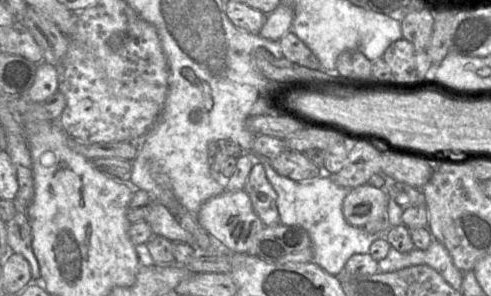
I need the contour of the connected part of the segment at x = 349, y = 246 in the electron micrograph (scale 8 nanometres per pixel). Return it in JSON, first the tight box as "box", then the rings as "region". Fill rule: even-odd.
{"box":[258,155,385,276],"region":[[[258,155],[266,177],[277,193],[279,223],[304,228],[313,244],[313,261],[332,276],[344,270],[348,259],[355,254],[369,253],[371,244],[385,237],[384,234],[368,234],[363,228],[350,225],[343,215],[343,201],[350,189],[338,186],[331,177],[317,177],[303,181],[293,181],[279,175],[270,160]]]}

